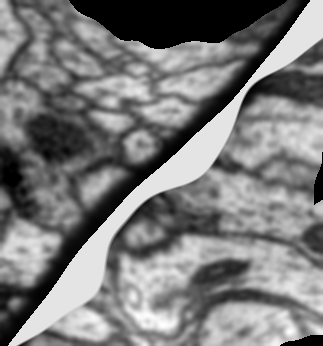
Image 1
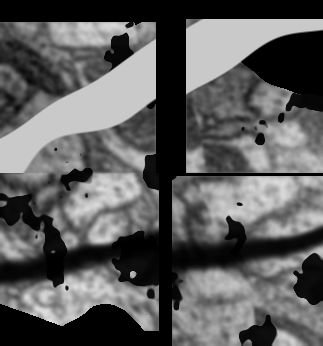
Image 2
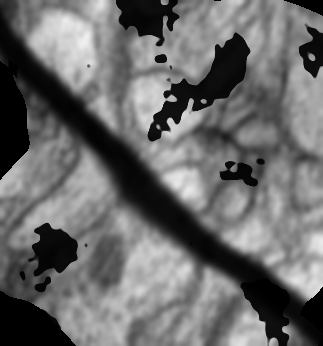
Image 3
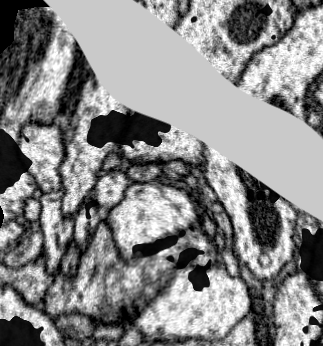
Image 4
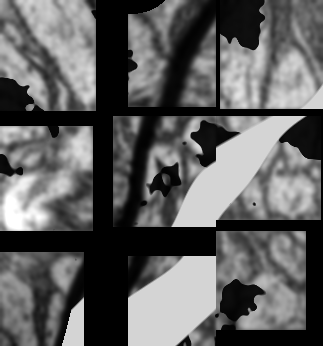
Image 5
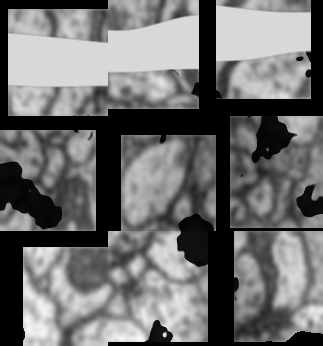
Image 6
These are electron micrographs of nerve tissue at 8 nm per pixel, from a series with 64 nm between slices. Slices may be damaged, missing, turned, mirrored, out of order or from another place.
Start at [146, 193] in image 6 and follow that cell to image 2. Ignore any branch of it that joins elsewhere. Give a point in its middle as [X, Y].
[111, 184]

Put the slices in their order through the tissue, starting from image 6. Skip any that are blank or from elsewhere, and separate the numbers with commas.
6, 5, 1, 4, 3, 2

